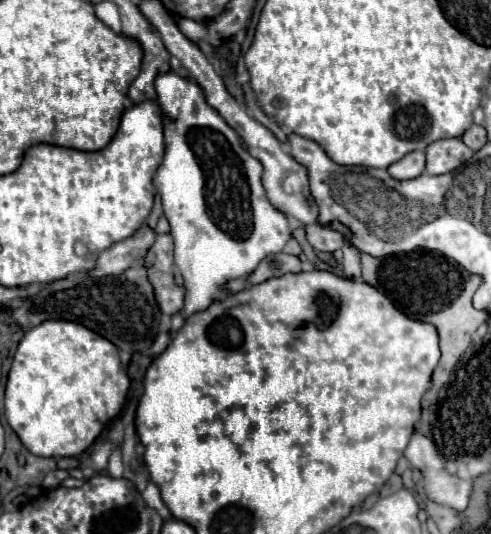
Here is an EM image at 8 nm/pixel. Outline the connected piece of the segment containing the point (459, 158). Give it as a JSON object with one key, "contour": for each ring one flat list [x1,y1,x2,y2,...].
{"contour":[[440,139,426,149,426,173,444,175,466,163,474,151,464,145,462,139]]}

